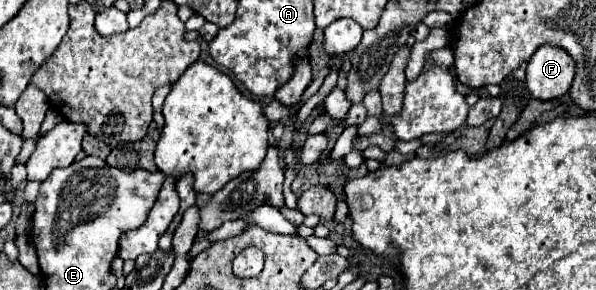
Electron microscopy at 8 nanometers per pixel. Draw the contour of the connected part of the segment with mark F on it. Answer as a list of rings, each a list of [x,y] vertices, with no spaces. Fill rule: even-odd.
[[[542,45],[528,61],[526,87],[534,99],[558,99],[568,93],[574,71],[576,65],[564,49]]]

